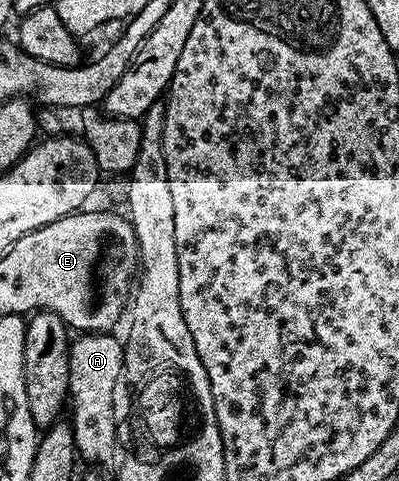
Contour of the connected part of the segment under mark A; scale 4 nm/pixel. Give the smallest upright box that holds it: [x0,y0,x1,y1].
[69,333,124,465]

